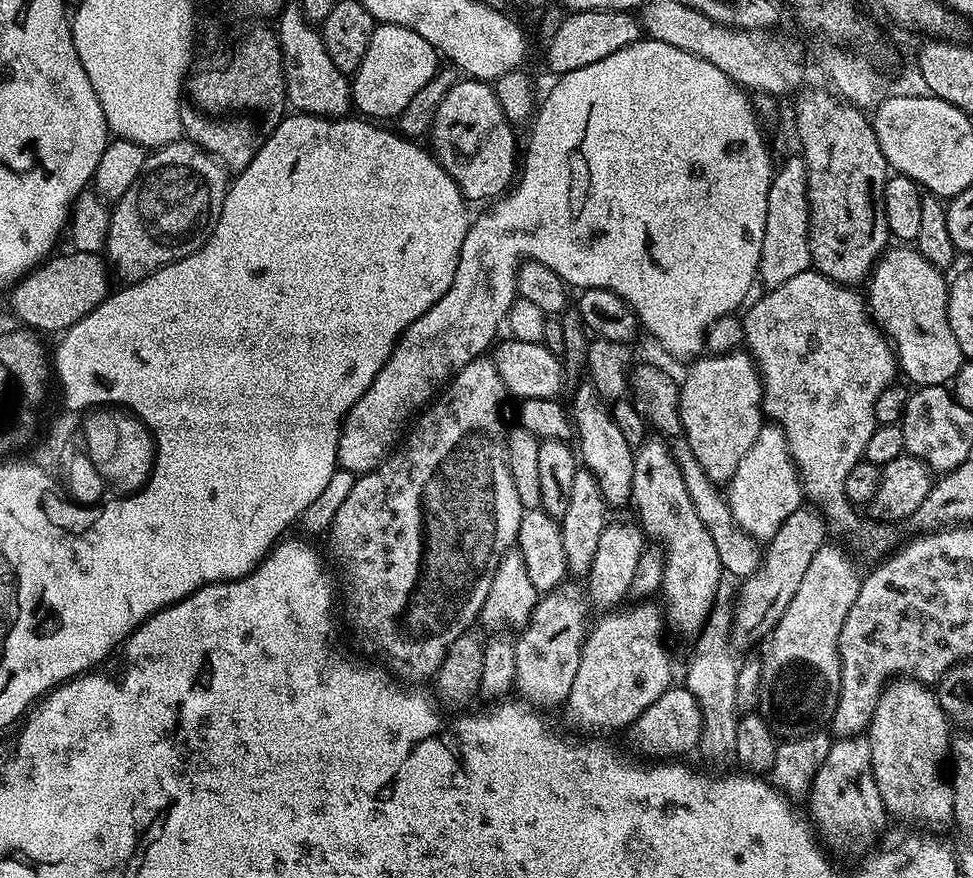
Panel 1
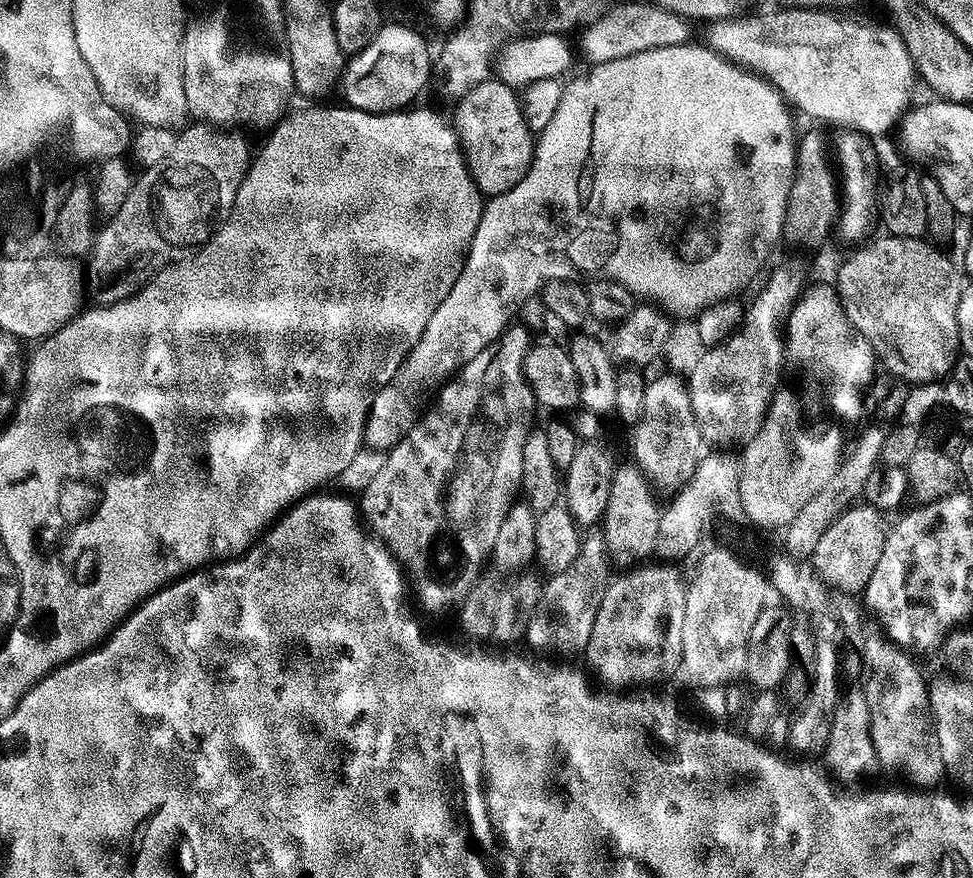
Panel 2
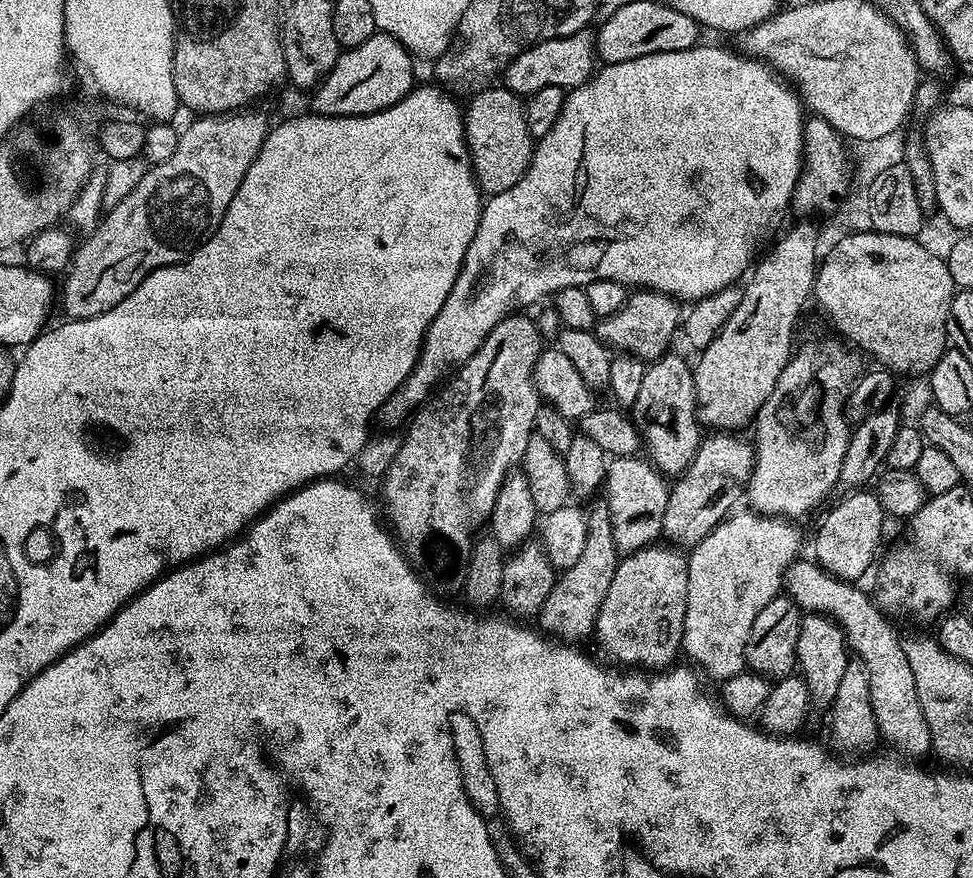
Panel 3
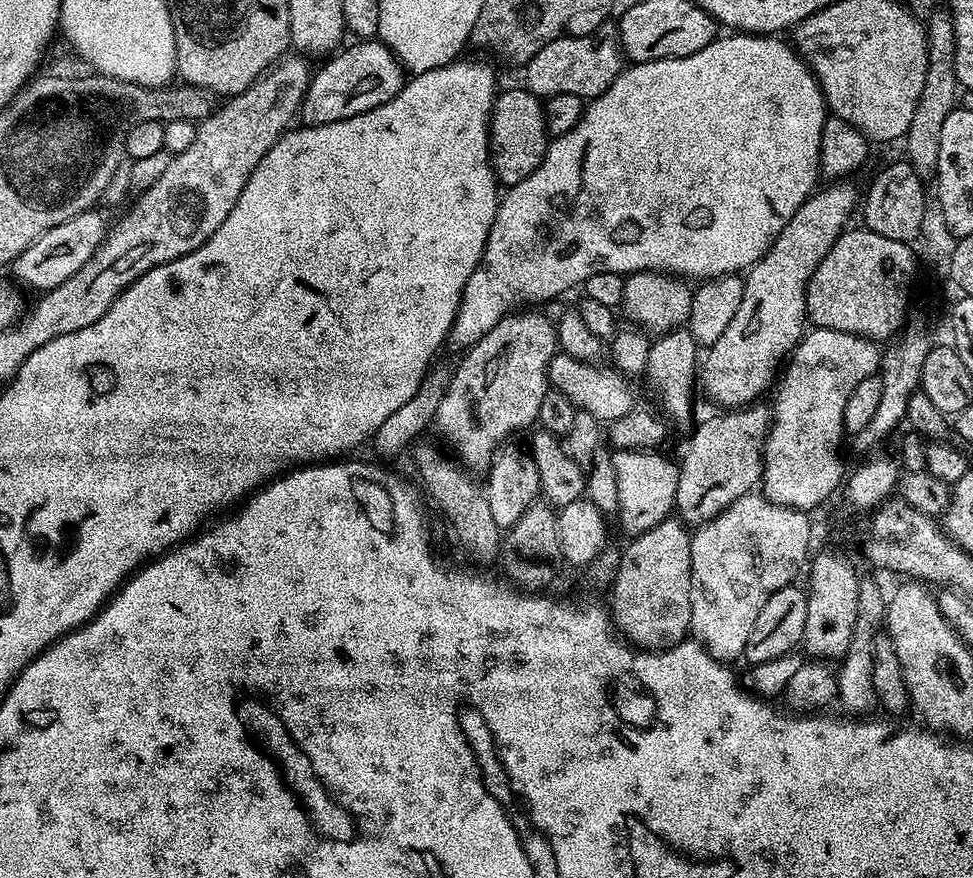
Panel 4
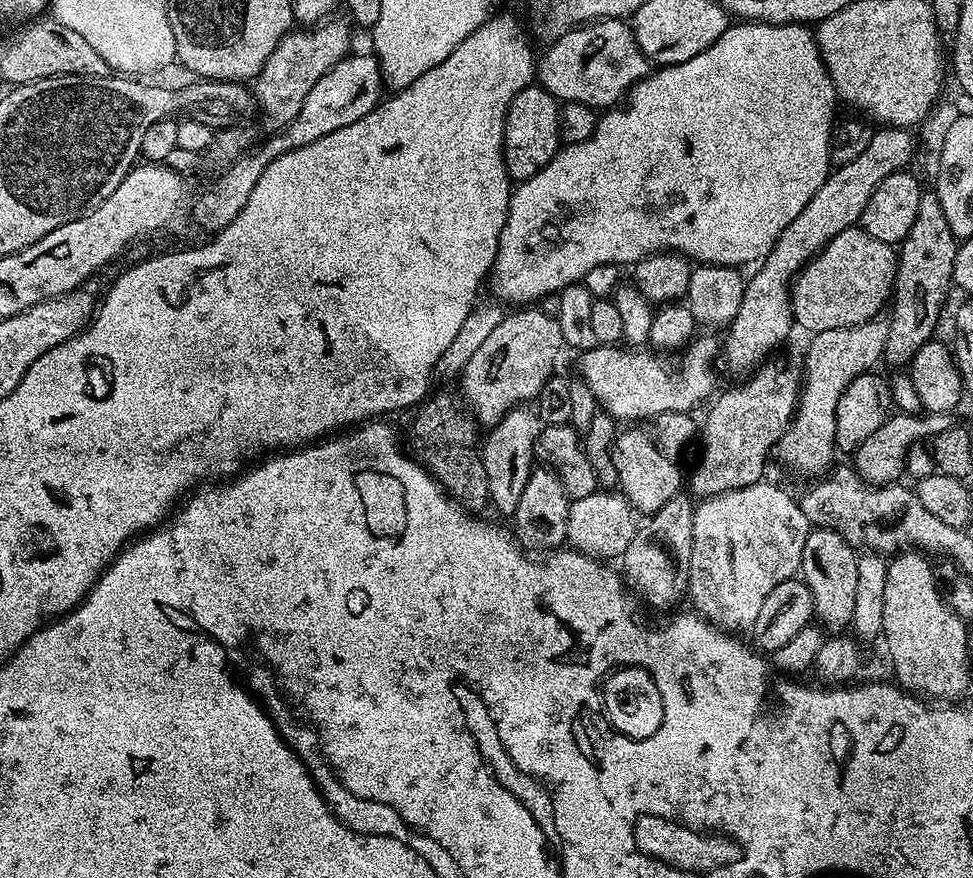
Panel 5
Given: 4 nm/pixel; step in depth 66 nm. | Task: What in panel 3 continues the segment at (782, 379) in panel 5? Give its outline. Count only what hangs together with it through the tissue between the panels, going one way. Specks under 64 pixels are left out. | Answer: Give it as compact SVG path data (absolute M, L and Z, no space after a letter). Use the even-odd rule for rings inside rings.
M720 430L709 440L707 437L696 451L694 462L671 485L661 524L663 539L669 545L680 550L695 548L739 505L736 503L745 495L752 473L754 451L753 445L740 436L743 435Z

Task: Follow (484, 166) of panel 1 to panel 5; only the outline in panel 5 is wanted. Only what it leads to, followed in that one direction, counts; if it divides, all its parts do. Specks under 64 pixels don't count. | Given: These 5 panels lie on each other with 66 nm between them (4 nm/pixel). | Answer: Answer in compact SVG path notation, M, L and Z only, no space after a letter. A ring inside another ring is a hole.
M533 82L510 102L504 123L504 161L513 181L529 180L551 162L562 147L560 138L560 109L556 97L539 83Z

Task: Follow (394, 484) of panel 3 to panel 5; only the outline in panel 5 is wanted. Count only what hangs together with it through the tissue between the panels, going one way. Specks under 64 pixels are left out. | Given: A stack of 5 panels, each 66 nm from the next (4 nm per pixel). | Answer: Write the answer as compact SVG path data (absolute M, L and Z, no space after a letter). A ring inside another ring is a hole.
M539 307L516 310L505 315L498 327L474 350L470 362L466 362L458 377L458 385L464 391L463 403L477 425L497 424L512 408L535 401L542 386L557 371L556 359L566 345L555 315L539 312Z

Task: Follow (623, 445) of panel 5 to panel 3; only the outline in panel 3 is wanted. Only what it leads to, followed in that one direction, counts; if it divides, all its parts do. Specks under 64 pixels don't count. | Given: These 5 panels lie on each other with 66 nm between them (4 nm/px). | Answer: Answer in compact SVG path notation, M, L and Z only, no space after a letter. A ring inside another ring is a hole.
M636 456L615 457L609 463L604 487L604 494L607 496L604 497L604 503L608 507L611 530L619 553L636 552L653 545L661 537L662 516L669 491L665 477L645 459Z

